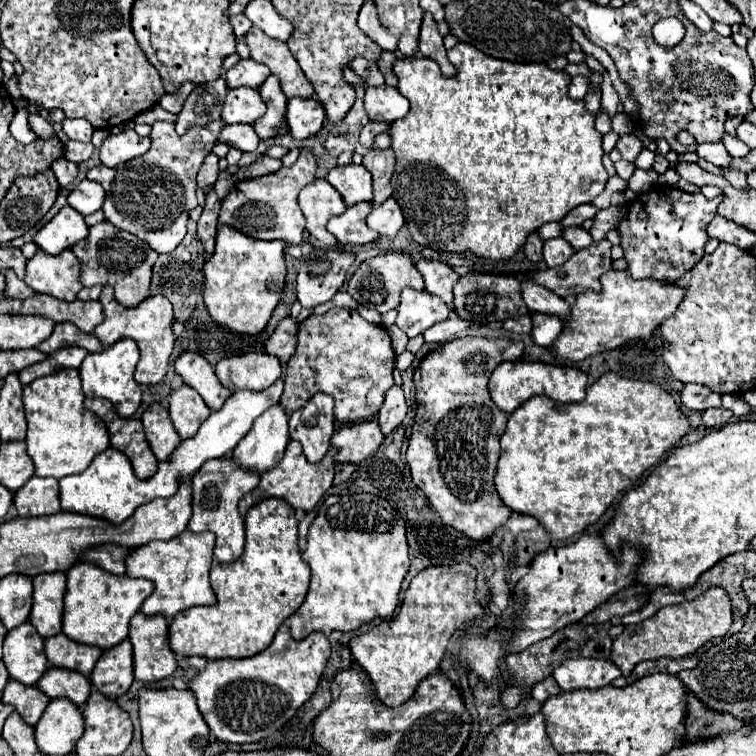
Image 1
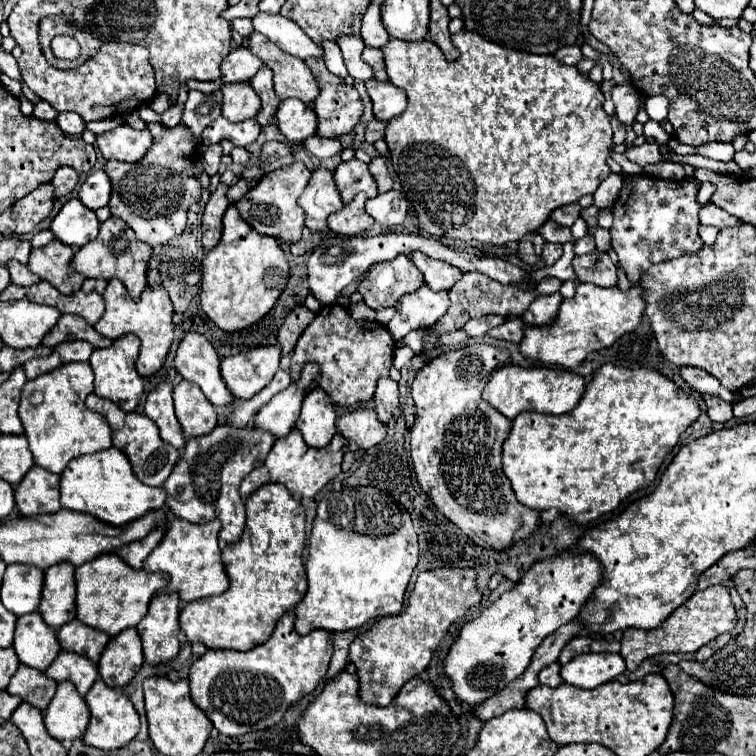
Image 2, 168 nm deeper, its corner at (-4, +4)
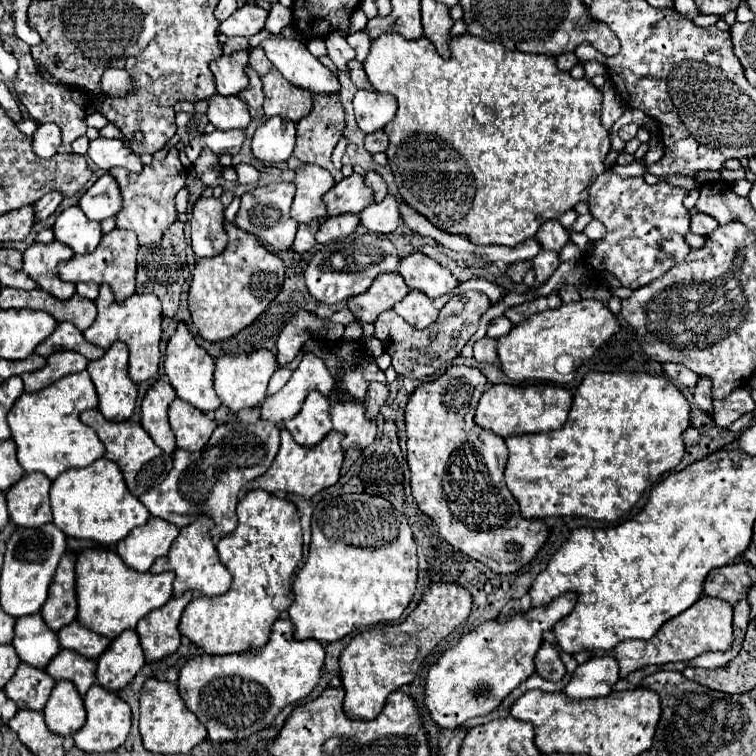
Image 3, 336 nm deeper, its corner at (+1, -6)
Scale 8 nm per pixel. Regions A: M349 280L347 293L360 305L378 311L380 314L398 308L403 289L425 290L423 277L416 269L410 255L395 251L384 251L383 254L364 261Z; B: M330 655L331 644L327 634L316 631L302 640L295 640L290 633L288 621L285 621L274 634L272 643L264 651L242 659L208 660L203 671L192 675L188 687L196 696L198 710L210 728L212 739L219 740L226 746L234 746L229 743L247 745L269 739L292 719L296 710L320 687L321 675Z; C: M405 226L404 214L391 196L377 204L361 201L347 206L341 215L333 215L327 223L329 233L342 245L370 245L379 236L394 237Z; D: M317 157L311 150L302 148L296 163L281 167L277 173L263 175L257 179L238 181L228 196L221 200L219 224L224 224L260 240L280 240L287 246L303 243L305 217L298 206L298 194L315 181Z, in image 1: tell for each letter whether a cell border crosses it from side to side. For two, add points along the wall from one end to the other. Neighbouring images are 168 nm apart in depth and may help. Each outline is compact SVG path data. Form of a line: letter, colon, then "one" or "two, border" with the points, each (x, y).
A: one
B: one
C: two, border (372, 204), (365, 217), (365, 222), (379, 235)
D: one

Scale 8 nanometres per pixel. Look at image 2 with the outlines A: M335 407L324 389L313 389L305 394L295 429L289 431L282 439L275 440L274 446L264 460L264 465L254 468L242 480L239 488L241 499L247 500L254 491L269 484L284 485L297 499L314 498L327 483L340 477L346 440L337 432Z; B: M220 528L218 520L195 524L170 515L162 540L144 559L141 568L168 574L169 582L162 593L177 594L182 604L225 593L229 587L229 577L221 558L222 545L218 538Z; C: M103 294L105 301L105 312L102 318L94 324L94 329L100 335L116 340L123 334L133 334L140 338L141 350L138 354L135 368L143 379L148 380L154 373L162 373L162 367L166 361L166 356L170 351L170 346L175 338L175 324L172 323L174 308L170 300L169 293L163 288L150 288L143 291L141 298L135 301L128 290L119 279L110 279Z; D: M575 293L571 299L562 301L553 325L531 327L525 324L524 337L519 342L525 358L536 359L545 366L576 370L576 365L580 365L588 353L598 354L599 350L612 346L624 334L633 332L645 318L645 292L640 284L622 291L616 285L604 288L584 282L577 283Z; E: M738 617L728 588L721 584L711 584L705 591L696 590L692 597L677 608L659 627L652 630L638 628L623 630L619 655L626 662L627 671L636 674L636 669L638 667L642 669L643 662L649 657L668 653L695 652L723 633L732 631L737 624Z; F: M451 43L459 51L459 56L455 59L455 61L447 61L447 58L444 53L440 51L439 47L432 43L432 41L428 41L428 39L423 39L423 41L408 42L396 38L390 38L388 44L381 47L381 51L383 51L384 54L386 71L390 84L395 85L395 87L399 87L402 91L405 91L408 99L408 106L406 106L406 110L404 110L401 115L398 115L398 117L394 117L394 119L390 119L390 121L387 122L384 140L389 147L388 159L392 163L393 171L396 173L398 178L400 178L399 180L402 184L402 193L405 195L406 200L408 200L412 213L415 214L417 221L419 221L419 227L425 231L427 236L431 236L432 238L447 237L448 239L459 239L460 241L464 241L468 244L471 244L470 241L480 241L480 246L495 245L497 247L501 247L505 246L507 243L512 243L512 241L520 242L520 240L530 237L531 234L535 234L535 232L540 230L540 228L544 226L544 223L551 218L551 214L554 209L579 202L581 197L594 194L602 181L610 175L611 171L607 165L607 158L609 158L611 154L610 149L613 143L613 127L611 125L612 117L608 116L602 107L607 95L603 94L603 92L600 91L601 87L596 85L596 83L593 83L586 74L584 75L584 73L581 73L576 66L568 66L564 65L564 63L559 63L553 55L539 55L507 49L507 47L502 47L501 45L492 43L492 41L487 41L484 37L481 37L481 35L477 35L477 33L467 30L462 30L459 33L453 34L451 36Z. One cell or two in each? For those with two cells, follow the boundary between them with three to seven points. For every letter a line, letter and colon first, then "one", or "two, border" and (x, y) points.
A: two, border (294, 429), (301, 434), (301, 437), (309, 446), (316, 448), (323, 448), (337, 432)
B: one
C: one
D: one
E: one
F: one

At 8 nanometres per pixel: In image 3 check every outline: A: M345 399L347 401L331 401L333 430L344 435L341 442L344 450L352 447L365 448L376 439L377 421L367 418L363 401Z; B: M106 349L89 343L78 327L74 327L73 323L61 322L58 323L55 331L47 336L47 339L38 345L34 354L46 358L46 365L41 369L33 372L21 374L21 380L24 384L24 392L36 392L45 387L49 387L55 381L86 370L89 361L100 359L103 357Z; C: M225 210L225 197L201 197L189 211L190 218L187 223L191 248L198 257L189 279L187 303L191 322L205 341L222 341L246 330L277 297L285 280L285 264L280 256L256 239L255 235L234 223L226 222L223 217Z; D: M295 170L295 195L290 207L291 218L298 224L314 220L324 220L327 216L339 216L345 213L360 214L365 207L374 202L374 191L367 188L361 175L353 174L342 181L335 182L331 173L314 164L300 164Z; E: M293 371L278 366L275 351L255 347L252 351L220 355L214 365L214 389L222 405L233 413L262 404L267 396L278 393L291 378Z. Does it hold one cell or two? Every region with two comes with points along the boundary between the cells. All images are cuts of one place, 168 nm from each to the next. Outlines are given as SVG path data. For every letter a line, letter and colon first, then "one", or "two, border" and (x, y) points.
A: one
B: two, border (46, 358), (53, 352), (69, 349), (78, 352), (88, 361)
C: two, border (226, 222), (223, 227), (227, 241), (223, 250), (209, 257), (198, 258)
D: two, border (336, 182), (322, 196), (322, 202), (328, 215)
E: two, border (277, 365), (267, 383), (266, 393), (268, 395)

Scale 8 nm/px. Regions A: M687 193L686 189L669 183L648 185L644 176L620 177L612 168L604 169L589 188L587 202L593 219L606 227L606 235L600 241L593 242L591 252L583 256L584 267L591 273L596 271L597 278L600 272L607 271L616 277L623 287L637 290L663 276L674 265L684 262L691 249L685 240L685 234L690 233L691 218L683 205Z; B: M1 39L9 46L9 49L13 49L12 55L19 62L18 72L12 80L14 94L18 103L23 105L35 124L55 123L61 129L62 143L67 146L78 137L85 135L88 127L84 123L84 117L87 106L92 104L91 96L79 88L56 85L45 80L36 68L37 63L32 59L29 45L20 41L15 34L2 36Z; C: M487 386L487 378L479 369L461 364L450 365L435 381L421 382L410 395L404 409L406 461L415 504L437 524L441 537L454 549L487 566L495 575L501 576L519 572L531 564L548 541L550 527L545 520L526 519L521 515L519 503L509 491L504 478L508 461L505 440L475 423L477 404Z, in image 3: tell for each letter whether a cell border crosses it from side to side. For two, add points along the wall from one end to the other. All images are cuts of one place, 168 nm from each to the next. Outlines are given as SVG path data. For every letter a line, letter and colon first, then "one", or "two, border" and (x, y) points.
A: one
B: one
C: one

